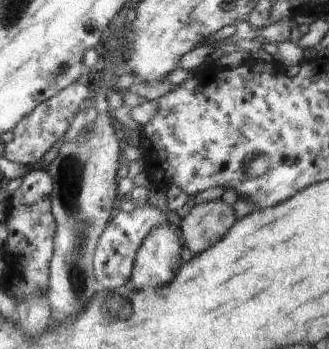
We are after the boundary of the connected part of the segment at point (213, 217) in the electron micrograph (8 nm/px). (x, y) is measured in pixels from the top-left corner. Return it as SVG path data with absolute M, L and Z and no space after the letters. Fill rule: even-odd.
M221 199L195 204L189 214L182 219L179 227L183 246L191 251L193 256L199 255L223 239L236 221L235 208Z

